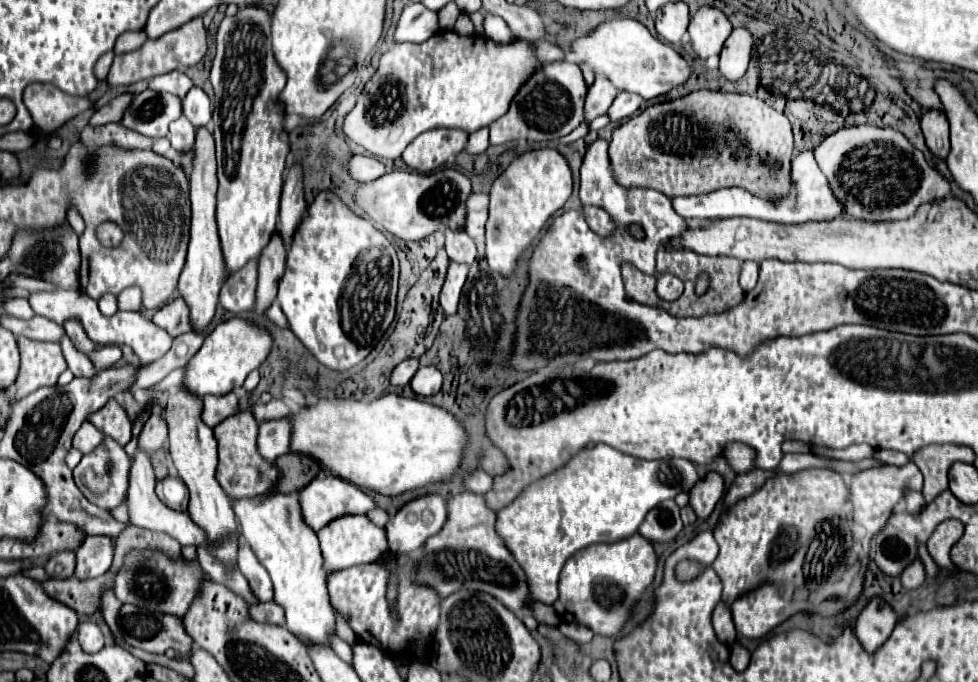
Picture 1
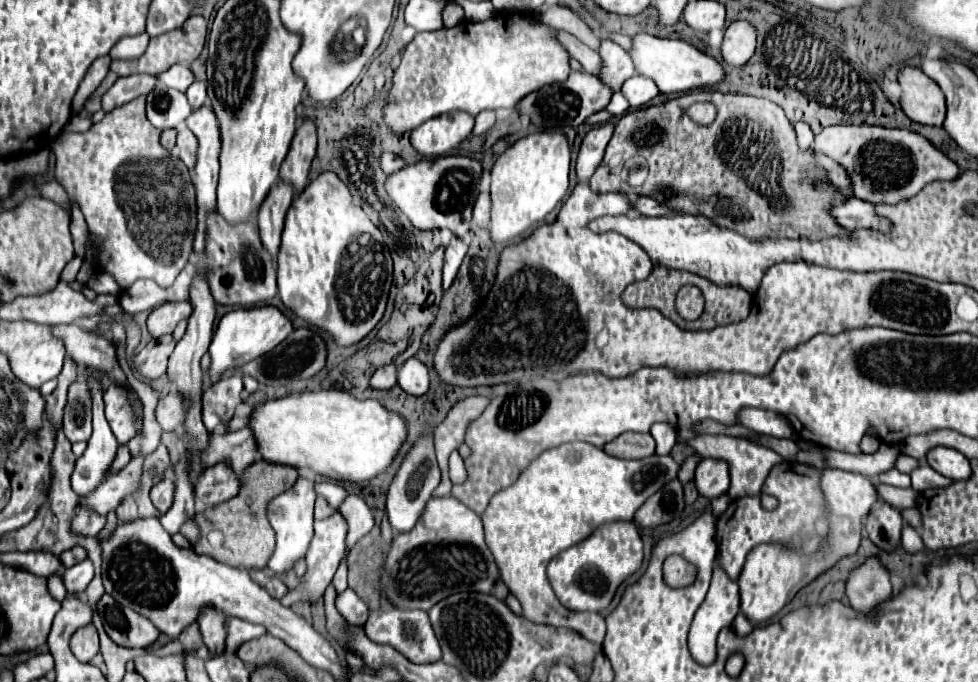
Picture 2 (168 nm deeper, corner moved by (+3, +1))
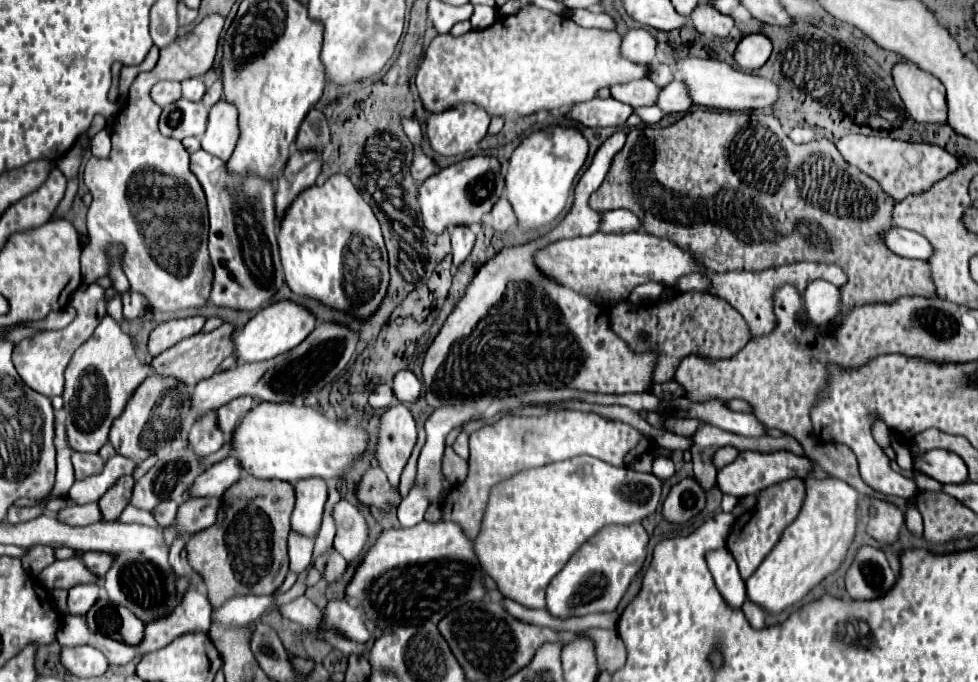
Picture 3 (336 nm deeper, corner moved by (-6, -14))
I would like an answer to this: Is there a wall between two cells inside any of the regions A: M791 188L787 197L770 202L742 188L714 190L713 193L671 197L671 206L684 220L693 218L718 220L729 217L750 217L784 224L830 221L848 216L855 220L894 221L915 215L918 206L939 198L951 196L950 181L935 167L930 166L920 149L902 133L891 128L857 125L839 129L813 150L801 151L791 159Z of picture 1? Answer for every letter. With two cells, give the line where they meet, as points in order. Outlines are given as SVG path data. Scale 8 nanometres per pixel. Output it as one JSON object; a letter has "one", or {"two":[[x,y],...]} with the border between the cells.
{"A":{"two":[[813,150],[817,166],[826,177],[833,195],[841,203],[845,215]]}}

